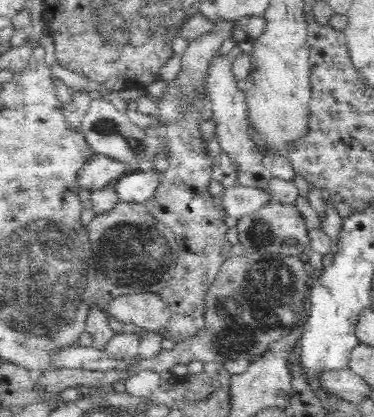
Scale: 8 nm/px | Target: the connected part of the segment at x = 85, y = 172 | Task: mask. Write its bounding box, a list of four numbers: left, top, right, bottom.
[78,153,134,191]

